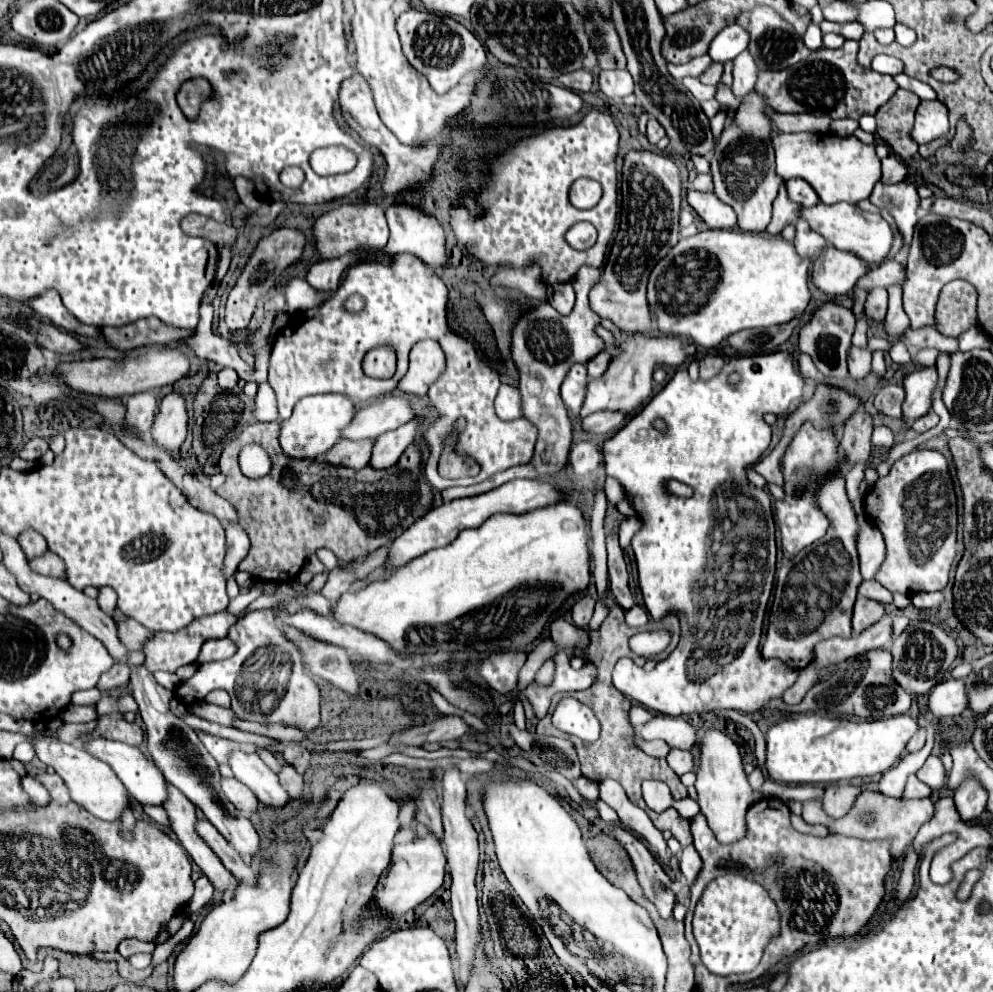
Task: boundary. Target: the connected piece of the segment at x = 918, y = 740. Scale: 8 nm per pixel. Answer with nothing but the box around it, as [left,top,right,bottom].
[906,726,926,752]

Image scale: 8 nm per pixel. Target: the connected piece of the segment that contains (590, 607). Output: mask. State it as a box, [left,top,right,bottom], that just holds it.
[572,596,596,628]

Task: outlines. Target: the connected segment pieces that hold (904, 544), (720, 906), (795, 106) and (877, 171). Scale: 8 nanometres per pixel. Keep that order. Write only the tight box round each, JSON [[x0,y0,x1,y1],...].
[[864,450,958,596],[692,874,780,974],[756,40,896,118],[772,132,882,204]]

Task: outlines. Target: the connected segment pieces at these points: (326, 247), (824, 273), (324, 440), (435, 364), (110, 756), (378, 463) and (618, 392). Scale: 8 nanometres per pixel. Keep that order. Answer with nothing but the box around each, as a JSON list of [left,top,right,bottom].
[[314,204,388,258],[812,244,870,298],[280,394,356,458],[398,340,444,396],[82,738,166,804],[370,418,420,468],[582,332,696,418]]

